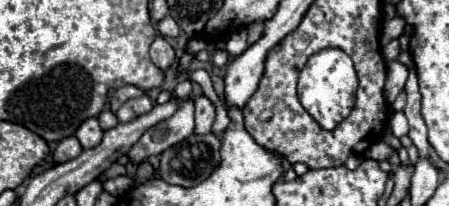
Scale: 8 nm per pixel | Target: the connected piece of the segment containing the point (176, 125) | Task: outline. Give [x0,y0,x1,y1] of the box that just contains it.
[129,101,195,163]

